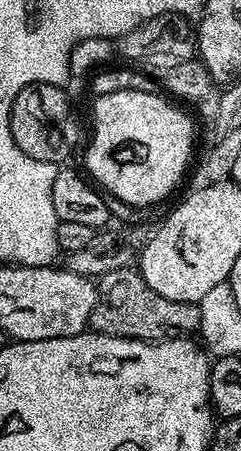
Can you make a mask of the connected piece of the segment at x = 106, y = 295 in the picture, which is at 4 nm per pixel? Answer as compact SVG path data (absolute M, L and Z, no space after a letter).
M121 268L100 275L96 307L88 325L95 333L109 334L115 338L162 342L166 338L195 335L200 328L200 308L195 302L166 300L166 296L158 296L158 292L146 284L139 269Z

